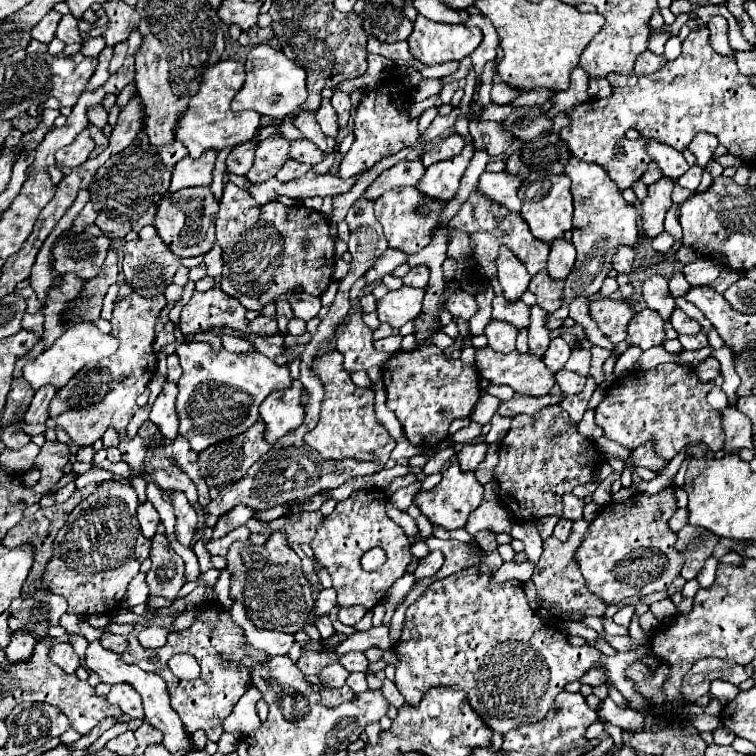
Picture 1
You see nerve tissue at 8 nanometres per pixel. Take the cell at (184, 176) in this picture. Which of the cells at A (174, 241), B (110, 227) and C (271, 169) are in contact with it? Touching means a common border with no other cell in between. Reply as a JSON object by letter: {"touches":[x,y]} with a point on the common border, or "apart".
{"A":{"touches":[189,187]},"B":{"touches":[170,181]},"C":"apart"}

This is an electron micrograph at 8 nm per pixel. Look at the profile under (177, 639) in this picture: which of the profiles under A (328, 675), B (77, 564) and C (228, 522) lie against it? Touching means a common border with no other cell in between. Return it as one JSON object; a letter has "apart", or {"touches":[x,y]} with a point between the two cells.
{"A":"apart","B":"apart","C":"apart"}

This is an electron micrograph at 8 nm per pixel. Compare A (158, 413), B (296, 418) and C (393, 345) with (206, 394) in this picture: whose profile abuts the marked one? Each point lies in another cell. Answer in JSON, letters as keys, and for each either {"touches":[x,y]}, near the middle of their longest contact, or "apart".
{"A":{"touches":[176,410]},"B":{"touches":[268,396]},"C":"apart"}

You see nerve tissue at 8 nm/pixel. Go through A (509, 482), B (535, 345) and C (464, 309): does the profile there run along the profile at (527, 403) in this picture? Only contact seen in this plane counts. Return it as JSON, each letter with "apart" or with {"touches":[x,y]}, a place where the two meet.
{"A":{"touches":[536,412]},"B":"apart","C":"apart"}

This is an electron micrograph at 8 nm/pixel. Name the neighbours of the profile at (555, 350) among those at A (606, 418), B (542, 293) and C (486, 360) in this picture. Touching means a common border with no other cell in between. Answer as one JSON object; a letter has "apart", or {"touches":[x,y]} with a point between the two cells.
{"A":"apart","B":"apart","C":{"touches":[546,366]}}

